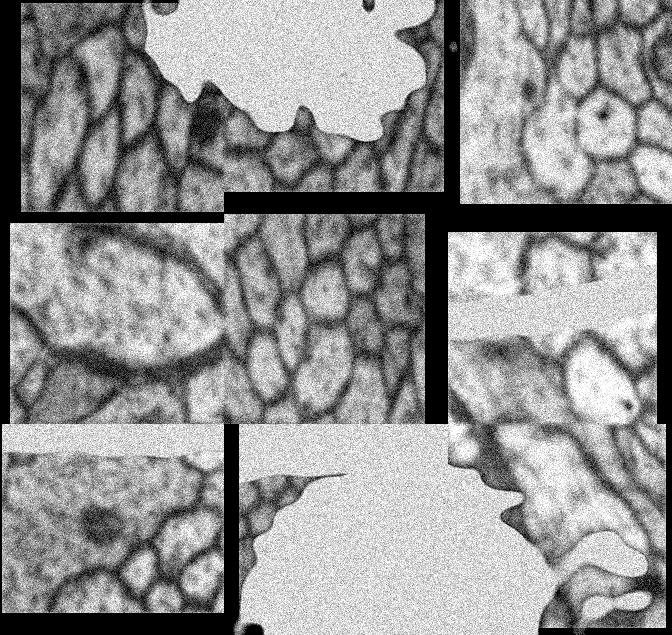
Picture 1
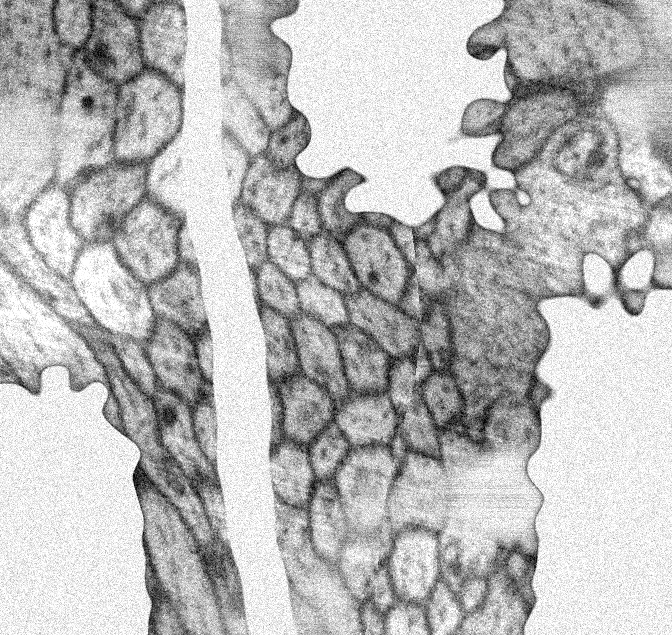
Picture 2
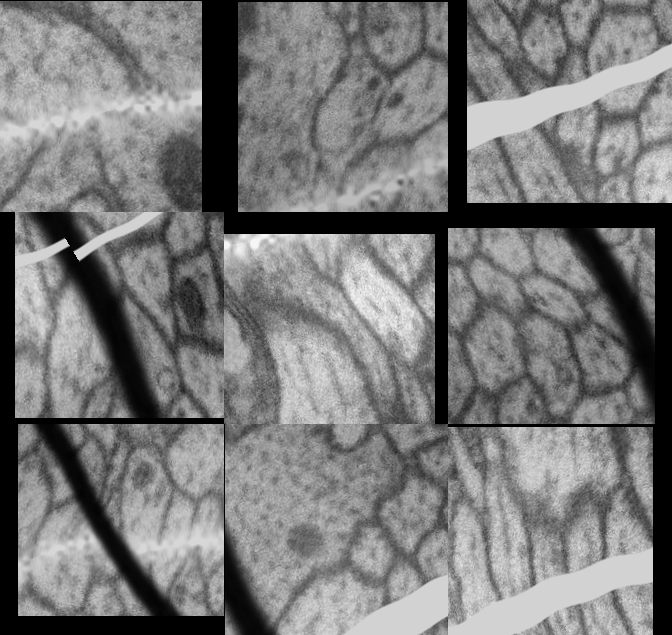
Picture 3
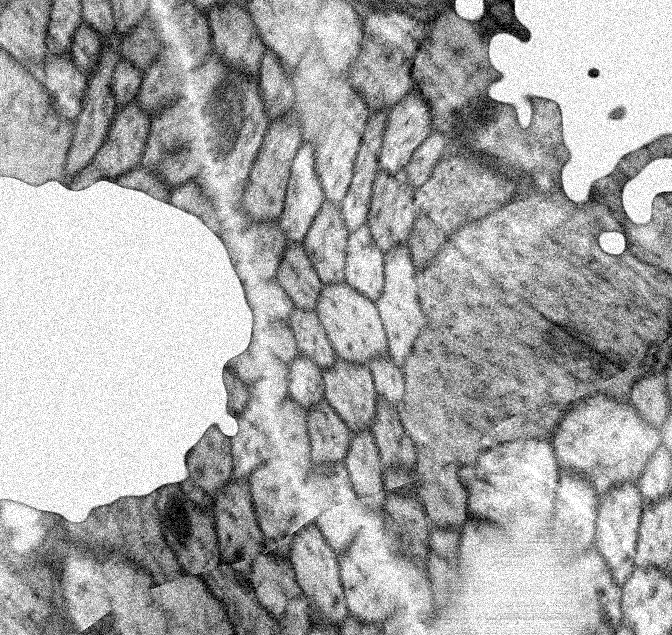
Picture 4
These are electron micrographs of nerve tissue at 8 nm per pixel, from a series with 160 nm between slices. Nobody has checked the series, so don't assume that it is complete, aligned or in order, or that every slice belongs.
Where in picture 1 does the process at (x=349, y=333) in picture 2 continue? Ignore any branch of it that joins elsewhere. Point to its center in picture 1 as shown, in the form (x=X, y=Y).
(x=327, y=228)

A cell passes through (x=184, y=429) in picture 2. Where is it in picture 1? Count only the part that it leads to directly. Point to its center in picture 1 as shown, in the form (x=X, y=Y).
(x=243, y=409)

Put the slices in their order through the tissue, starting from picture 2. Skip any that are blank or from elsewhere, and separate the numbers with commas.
2, 3, 1, 4

